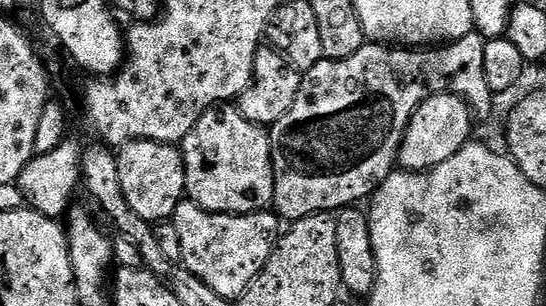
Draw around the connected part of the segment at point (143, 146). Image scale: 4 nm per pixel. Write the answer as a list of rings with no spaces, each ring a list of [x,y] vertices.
[[[132,140],[121,145],[117,153],[120,182],[124,186],[124,194],[136,214],[151,222],[169,221],[174,215],[176,206],[186,196],[186,163],[182,161],[182,153],[175,145],[161,144],[156,140]]]

